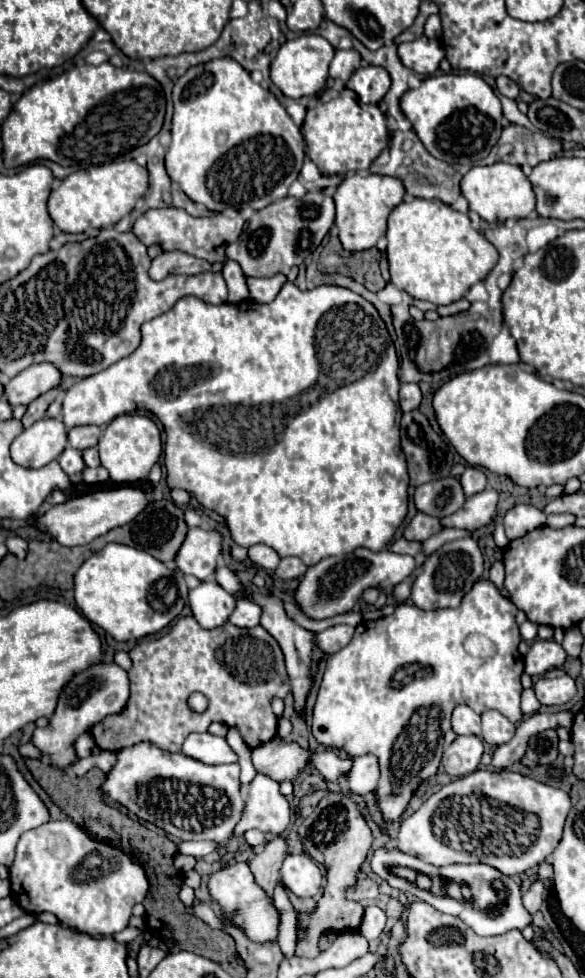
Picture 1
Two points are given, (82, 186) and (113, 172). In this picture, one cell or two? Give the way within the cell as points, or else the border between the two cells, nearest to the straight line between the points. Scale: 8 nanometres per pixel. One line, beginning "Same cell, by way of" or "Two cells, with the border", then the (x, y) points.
Same cell, by way of (89, 194)

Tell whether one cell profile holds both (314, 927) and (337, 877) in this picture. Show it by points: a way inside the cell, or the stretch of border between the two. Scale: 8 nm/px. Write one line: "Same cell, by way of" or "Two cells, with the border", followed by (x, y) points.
Same cell, by way of (335, 902)

